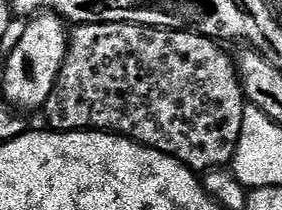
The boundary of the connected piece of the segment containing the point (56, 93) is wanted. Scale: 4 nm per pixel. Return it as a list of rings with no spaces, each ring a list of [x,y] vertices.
[[[82,22],[72,27],[69,35],[69,51],[63,60],[59,80],[46,100],[43,115],[48,129],[58,132],[66,130],[104,130],[110,134],[119,134],[142,146],[150,146],[159,152],[177,158],[194,172],[208,172],[230,165],[239,144],[239,132],[243,132],[243,112],[247,105],[245,89],[241,86],[241,77],[237,75],[234,55],[224,50],[220,41],[208,38],[206,34],[191,30],[168,30],[162,26],[140,26],[134,22]]]

